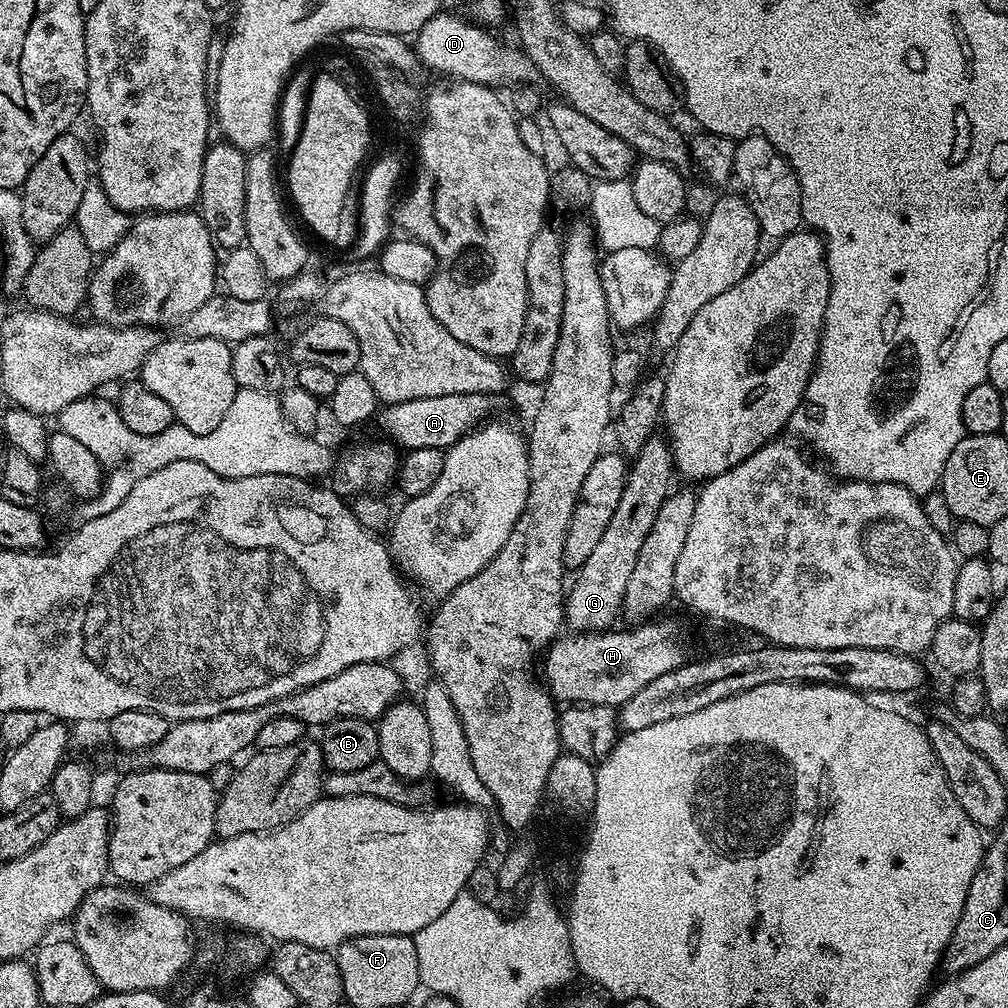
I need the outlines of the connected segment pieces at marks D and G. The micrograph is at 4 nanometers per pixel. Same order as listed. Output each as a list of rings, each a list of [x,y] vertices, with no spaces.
[[[441,10],[435,16],[430,18],[430,22],[426,22],[426,26],[422,26],[419,32],[414,36],[414,47],[416,50],[416,59],[422,64],[426,64],[430,68],[434,68],[438,72],[445,72],[445,77],[465,80],[466,82],[474,82],[481,84],[487,88],[497,90],[503,89],[503,84],[507,86],[528,86],[533,83],[532,79],[537,79],[538,73],[534,62],[519,47],[511,48],[508,44],[503,44],[500,40],[495,40],[491,36],[487,27],[481,26],[469,19],[463,18],[459,20],[456,16],[451,16],[447,10]]]
[[[653,434],[631,461],[628,476],[624,479],[622,498],[618,498],[618,506],[614,509],[610,523],[590,553],[590,558],[586,558],[586,562],[582,562],[575,573],[576,581],[573,584],[571,581],[567,589],[564,619],[573,633],[603,632],[611,629],[616,619],[621,619],[626,586],[629,585],[634,562],[638,559],[638,550],[641,549],[658,510],[673,491],[672,476],[674,477],[672,445],[663,435]]]

